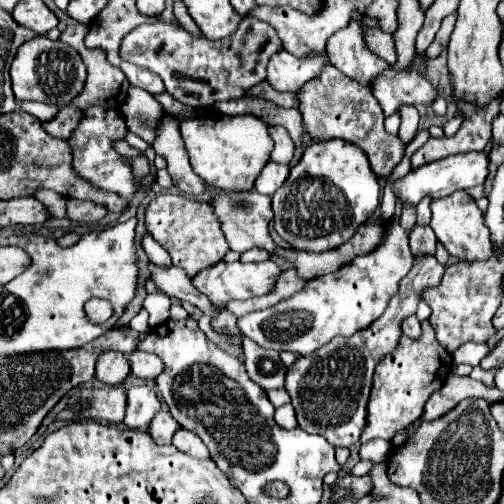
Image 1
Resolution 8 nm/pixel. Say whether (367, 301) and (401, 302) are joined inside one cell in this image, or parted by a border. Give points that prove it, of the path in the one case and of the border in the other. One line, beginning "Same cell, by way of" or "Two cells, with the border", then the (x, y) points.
Two cells, with the border (364, 329), (375, 322), (377, 318), (380, 318), (381, 314), (385, 312), (389, 300), (398, 292), (400, 281), (406, 275)

